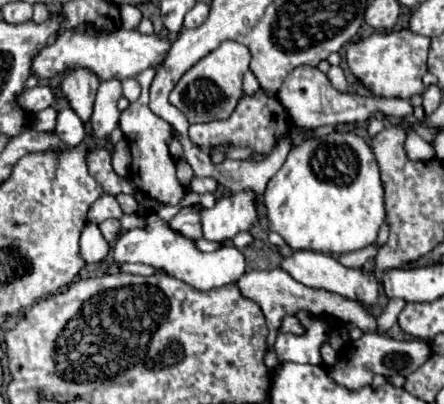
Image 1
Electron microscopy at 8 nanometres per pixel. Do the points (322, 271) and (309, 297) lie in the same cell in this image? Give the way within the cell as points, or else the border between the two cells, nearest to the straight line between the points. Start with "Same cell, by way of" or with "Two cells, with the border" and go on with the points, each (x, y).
Two cells, with the border (281, 267), (294, 280), (298, 280), (304, 286), (323, 288), (352, 300)

